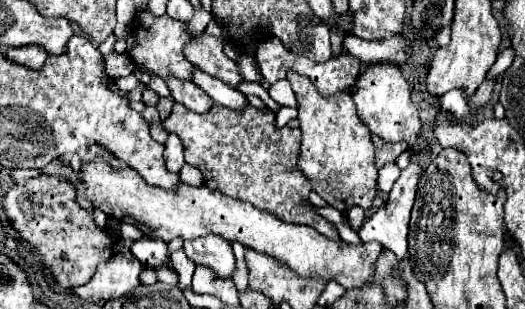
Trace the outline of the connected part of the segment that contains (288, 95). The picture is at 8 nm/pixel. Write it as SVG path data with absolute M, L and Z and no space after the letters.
M276 82L270 86L270 96L272 100L276 100L280 106L292 106L296 108L298 106L298 100L296 100L296 94L292 92L292 86L288 82Z

